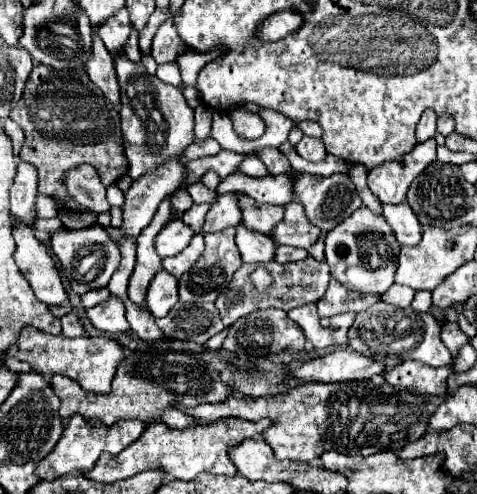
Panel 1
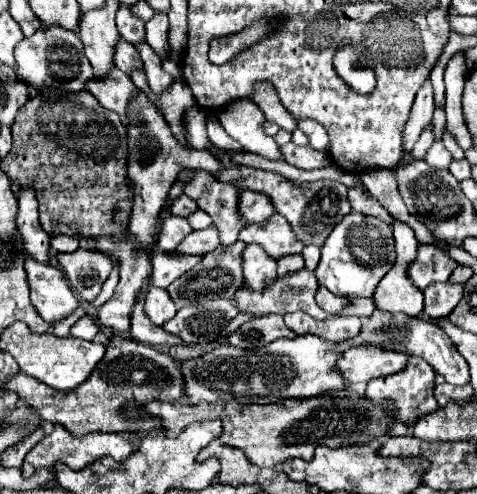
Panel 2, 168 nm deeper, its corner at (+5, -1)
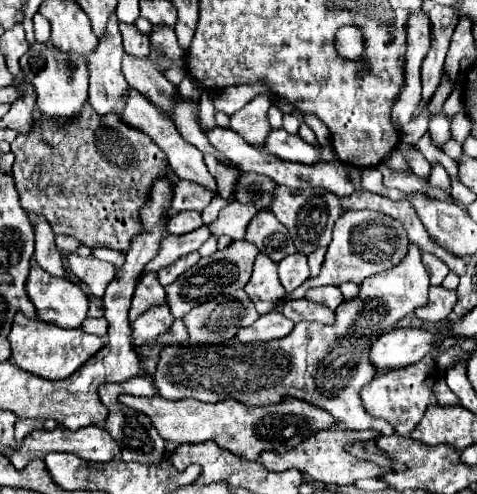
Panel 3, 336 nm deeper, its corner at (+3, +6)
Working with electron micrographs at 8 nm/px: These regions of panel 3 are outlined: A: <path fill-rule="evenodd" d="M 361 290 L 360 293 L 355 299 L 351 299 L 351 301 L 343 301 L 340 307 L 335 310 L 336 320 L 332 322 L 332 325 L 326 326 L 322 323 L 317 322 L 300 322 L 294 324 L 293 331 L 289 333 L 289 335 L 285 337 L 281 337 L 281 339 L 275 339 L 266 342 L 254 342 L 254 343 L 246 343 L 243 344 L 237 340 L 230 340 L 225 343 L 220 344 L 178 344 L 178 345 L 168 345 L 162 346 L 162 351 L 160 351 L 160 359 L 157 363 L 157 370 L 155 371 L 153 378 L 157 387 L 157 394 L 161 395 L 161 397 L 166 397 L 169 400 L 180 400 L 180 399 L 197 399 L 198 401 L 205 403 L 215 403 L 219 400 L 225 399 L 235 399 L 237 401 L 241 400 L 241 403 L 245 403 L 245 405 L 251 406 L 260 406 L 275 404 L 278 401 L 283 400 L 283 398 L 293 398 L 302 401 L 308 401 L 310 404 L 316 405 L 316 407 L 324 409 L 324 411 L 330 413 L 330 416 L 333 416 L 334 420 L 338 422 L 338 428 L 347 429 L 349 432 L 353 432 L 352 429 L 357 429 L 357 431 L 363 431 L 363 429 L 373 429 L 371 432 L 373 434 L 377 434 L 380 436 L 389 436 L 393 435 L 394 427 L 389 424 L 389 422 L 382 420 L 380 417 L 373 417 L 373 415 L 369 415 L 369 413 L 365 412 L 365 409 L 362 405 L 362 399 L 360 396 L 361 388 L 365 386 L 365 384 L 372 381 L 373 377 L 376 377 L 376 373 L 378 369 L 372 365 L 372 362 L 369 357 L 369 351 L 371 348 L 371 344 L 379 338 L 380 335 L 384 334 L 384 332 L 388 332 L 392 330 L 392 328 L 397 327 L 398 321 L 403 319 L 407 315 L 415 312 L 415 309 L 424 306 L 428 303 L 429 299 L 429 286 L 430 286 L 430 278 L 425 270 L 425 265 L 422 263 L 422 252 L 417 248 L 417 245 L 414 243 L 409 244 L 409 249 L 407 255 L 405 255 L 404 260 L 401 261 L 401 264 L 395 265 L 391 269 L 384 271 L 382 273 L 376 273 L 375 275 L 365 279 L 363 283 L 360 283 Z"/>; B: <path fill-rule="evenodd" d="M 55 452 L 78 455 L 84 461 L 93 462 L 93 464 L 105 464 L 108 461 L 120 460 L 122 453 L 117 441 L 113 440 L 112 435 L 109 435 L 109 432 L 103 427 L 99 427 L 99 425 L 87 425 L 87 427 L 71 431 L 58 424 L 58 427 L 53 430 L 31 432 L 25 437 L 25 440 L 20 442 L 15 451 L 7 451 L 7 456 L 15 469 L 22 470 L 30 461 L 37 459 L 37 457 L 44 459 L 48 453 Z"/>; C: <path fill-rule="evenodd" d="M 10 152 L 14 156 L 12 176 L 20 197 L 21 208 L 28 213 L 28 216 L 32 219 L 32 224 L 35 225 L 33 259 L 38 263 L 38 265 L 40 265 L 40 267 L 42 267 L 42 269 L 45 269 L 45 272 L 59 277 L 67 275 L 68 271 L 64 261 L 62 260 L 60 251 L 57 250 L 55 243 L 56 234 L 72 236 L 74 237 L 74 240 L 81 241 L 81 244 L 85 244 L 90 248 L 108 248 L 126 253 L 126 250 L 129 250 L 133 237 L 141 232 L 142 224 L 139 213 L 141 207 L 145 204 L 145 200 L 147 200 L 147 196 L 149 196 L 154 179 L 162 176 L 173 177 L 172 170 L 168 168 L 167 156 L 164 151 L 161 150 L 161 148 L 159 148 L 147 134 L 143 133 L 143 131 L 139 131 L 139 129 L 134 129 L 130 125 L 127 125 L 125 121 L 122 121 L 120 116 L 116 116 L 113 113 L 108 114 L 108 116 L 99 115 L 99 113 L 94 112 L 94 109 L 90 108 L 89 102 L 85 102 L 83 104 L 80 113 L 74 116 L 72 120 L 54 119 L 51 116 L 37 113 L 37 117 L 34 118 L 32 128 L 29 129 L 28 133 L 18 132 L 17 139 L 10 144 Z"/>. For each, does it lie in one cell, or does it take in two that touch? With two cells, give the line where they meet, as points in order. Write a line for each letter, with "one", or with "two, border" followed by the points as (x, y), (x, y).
A: one
B: one
C: two, border (32, 219), (36, 215), (40, 215), (48, 222), (50, 229), (55, 234)

